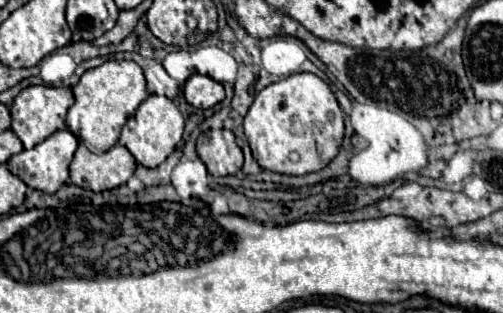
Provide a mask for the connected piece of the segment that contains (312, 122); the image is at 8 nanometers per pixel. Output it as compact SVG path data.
M309 72L291 74L285 80L273 82L263 88L263 92L259 92L245 116L245 136L251 146L253 158L259 162L261 168L291 176L317 172L325 168L339 152L339 146L343 142L343 110L339 108L329 86L319 76Z

